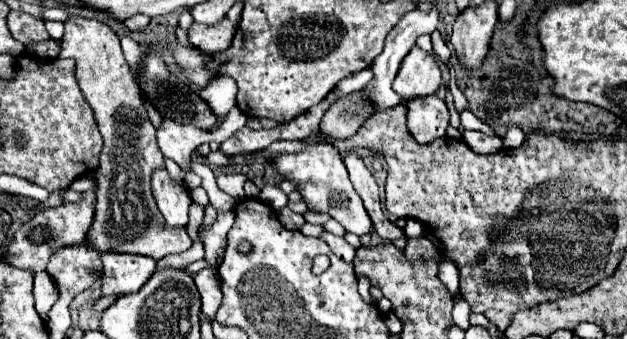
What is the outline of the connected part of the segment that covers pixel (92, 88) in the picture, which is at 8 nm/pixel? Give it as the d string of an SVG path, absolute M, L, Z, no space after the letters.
M71 16L69 22L65 22L59 58L75 58L79 88L93 108L97 128L105 142L95 176L97 204L95 220L89 230L91 244L99 252L143 254L153 260L189 250L191 238L187 228L169 228L151 194L153 168L165 168L163 154L157 146L155 128L143 108L137 78L123 56L119 36L99 20Z

